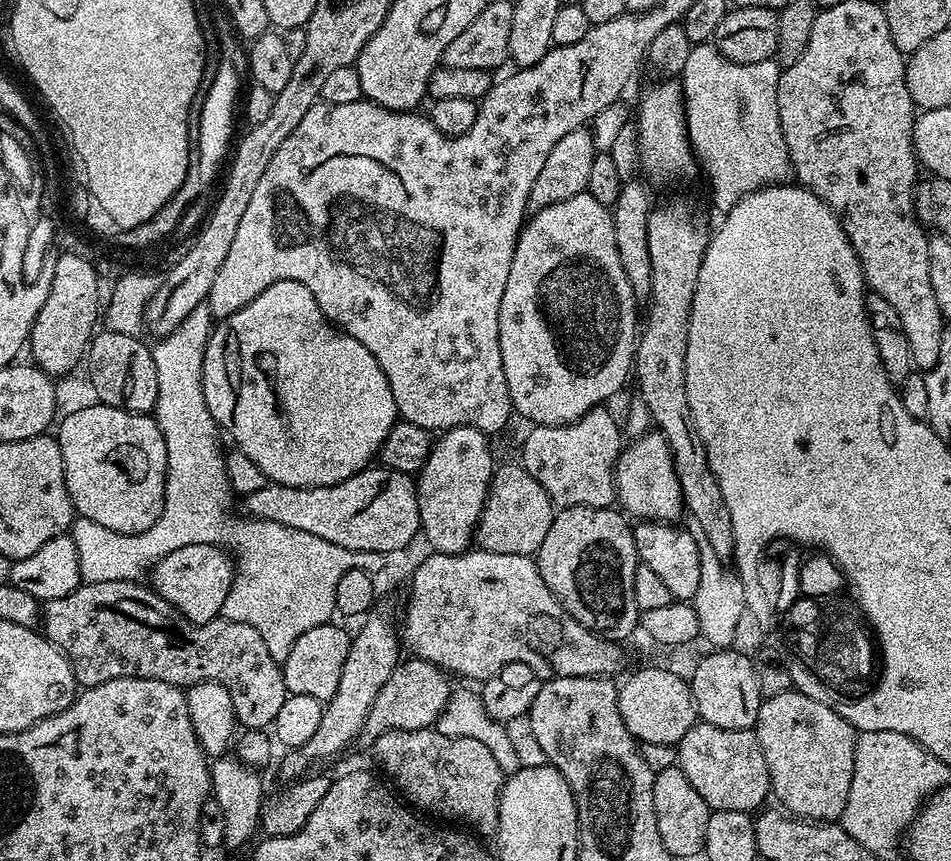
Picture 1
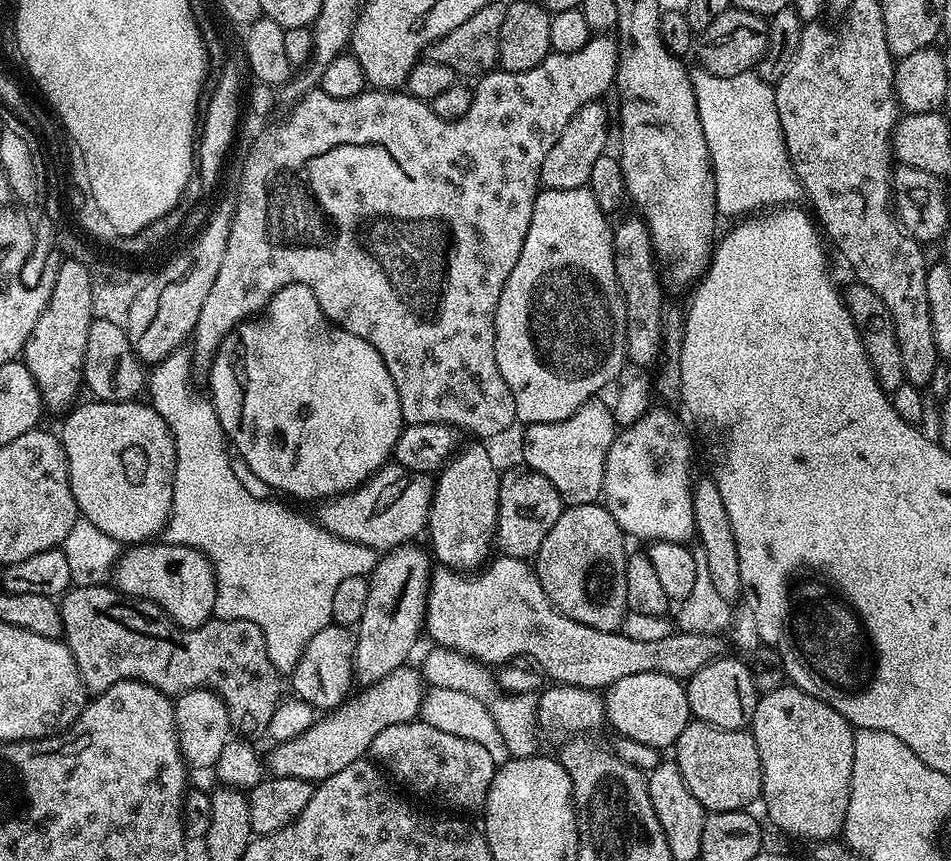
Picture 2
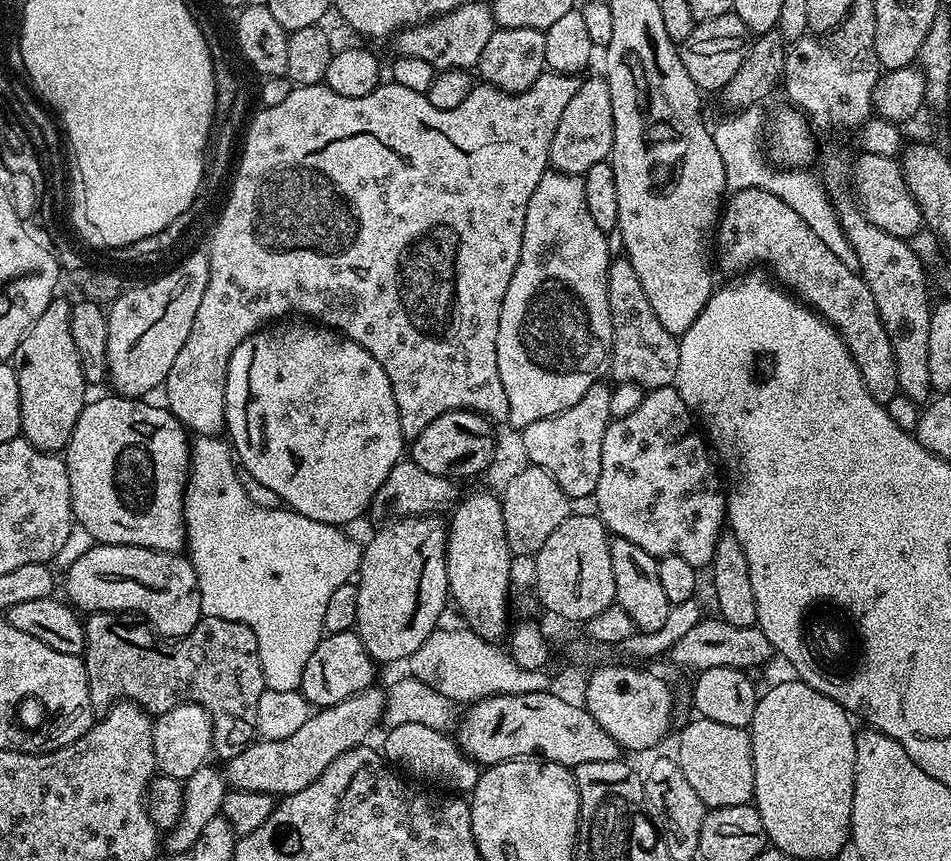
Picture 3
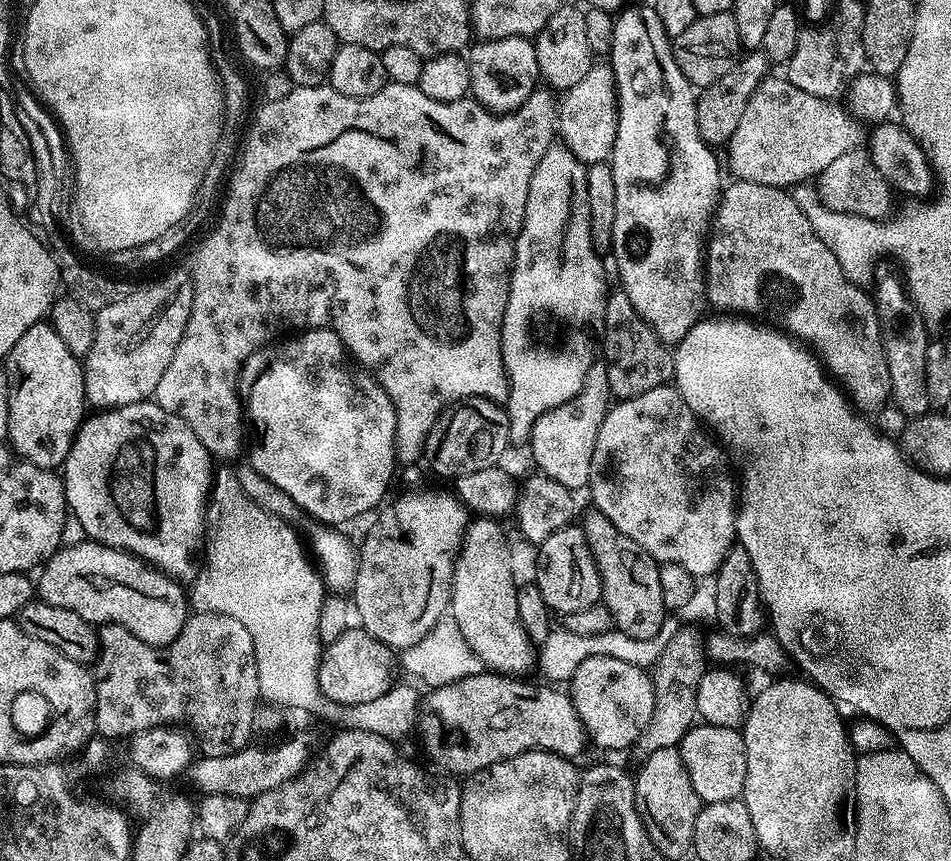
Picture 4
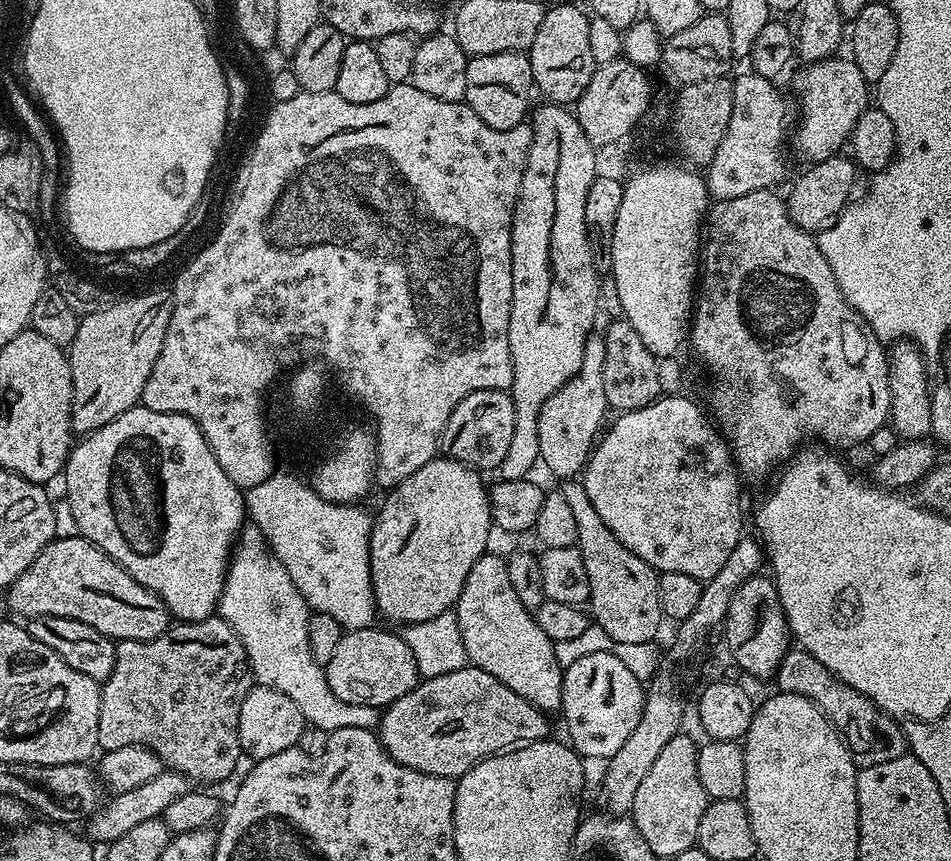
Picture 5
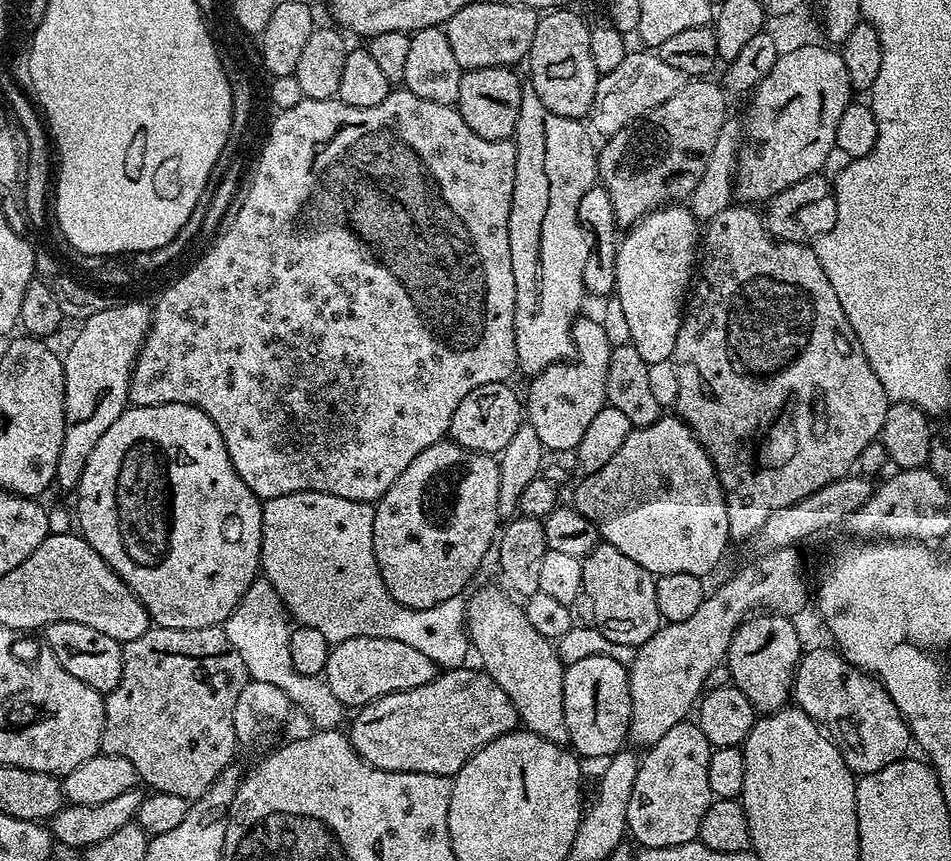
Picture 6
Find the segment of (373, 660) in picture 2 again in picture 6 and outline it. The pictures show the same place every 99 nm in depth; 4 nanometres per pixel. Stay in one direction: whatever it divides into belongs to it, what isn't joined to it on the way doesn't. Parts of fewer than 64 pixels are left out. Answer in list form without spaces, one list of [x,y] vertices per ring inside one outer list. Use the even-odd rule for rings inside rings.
[[[445,438],[434,446],[426,446],[426,450],[422,450],[422,454],[418,454],[418,458],[414,458],[414,462],[410,462],[410,466],[406,466],[406,470],[402,470],[402,474],[398,474],[398,478],[394,478],[394,486],[390,486],[390,490],[386,490],[386,494],[382,494],[382,498],[375,501],[374,554],[378,562],[378,570],[382,574],[382,582],[386,582],[386,590],[390,590],[390,594],[402,606],[407,608],[438,606],[438,602],[446,602],[446,598],[454,598],[465,591],[463,588],[471,582],[472,575],[479,570],[480,563],[483,562],[484,555],[488,552],[488,547],[491,544],[493,547],[498,536],[498,525],[502,520],[498,506],[499,473],[500,466],[495,455],[487,452],[475,452],[462,447],[451,438]]]

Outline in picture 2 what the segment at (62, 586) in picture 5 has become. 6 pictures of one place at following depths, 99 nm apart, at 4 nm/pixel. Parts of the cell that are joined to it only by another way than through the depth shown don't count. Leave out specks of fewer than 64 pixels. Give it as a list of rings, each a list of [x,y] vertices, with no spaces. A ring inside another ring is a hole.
[[[141,542],[121,551],[114,565],[116,591],[154,602],[179,628],[197,628],[213,619],[216,575],[212,563],[185,544],[156,543],[160,542]]]

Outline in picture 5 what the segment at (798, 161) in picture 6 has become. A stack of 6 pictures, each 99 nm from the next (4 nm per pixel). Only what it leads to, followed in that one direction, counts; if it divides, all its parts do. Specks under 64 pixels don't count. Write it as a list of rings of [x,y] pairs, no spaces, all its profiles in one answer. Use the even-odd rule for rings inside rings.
[[[829,58],[804,64],[792,80],[798,119],[790,136],[790,148],[802,159],[808,160],[804,162],[809,165],[837,155],[843,149],[840,147],[849,143],[860,115],[870,106],[870,86],[866,78],[862,78],[862,70],[858,70],[856,61],[851,58],[840,59]]]

